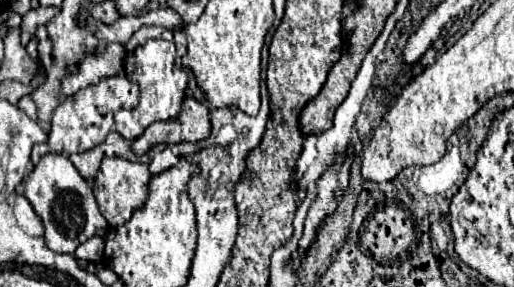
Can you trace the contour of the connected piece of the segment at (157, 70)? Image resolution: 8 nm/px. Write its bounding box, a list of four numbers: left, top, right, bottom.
[114,40,188,140]

